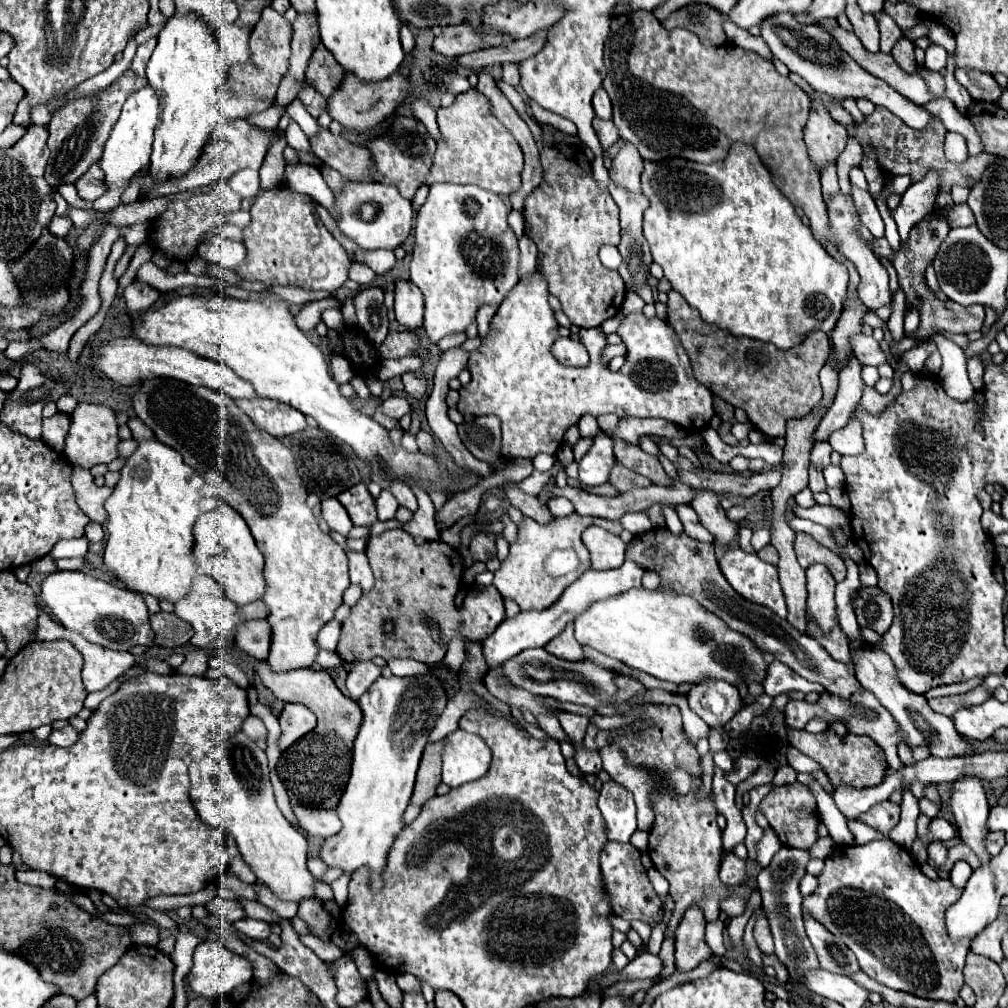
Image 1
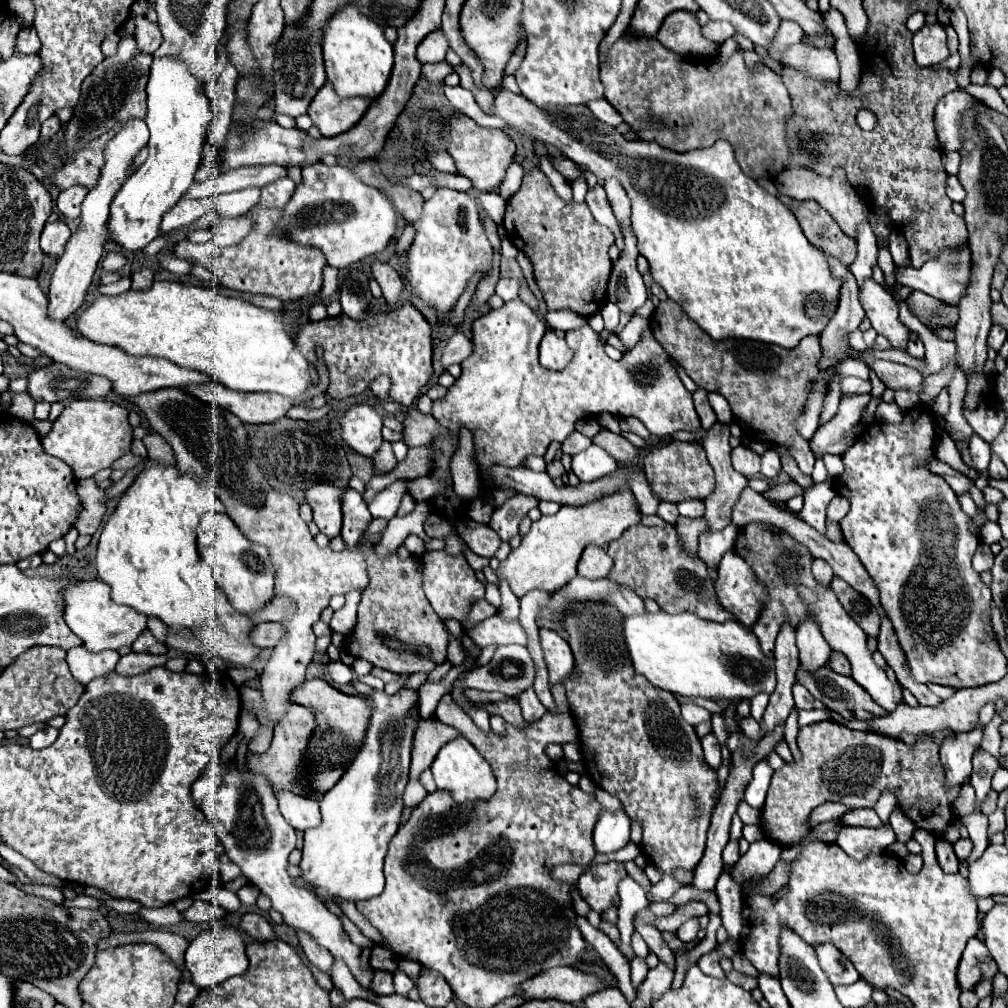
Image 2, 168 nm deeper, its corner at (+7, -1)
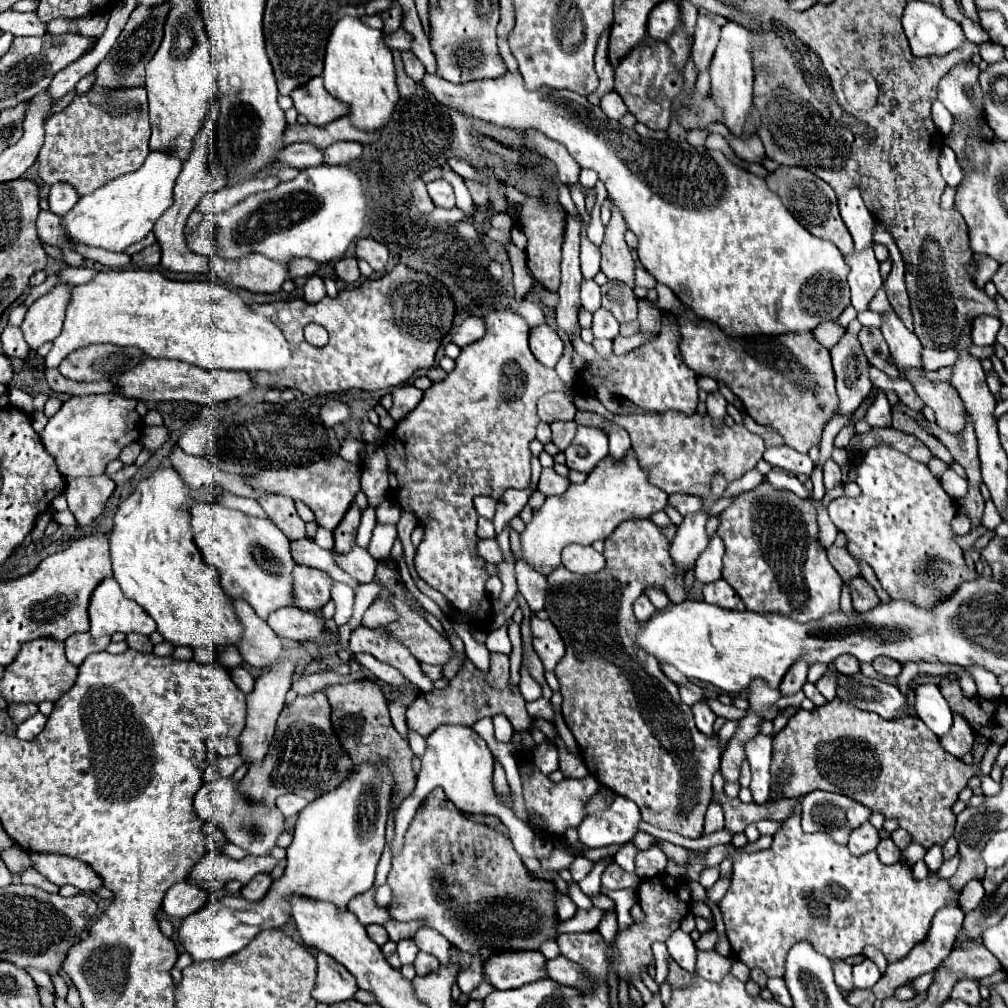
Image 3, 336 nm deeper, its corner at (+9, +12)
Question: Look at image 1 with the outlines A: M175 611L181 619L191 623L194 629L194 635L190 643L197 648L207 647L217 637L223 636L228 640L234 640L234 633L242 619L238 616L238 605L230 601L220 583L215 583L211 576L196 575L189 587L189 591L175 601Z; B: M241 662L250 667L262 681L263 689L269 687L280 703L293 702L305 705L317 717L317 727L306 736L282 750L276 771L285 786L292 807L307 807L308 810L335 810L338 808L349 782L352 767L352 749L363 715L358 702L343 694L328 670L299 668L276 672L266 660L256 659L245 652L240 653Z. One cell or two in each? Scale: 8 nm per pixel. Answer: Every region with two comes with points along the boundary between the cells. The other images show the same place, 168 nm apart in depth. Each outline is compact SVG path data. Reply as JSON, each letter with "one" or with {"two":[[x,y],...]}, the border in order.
{"A":"one","B":"one"}

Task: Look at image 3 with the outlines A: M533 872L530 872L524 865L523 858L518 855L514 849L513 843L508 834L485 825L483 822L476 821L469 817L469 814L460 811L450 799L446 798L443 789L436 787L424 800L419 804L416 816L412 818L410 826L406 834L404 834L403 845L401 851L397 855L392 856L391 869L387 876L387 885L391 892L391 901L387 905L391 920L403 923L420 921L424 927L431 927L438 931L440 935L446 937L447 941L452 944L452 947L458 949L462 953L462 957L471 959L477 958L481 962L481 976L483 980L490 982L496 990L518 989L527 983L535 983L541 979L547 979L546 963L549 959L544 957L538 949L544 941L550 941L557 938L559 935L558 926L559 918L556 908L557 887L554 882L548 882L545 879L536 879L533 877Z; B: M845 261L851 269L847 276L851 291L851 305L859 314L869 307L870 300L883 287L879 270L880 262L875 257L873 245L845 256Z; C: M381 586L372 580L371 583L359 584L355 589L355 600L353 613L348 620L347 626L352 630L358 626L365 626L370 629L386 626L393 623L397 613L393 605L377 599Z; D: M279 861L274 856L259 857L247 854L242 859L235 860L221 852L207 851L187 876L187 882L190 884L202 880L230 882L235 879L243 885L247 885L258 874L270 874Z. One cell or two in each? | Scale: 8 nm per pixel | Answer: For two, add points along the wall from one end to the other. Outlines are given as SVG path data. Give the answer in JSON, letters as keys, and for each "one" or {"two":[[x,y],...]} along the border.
{"A":{"two":[[537,951],[508,950],[495,953],[483,965],[487,979]]},"B":"one","C":{"two":[[376,597],[363,613],[361,618],[362,625]]},"D":"one"}

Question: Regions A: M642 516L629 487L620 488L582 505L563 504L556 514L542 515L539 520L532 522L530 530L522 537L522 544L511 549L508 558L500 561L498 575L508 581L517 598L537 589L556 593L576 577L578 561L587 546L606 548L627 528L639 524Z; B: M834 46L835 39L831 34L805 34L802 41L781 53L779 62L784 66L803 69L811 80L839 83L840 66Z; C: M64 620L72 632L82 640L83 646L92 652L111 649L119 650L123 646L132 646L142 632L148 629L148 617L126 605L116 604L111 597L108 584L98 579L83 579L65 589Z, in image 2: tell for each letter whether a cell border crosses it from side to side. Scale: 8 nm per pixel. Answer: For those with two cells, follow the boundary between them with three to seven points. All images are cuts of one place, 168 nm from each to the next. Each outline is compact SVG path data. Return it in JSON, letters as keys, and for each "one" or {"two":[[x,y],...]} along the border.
{"A":"one","B":{"two":[[801,41],[812,46],[832,49]]},"C":"one"}

